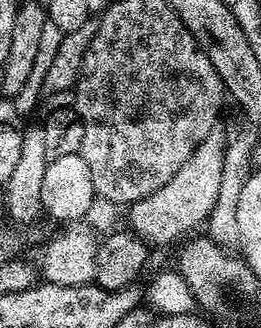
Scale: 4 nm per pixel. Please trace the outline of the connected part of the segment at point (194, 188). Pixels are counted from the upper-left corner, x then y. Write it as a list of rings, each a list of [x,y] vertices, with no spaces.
[[[216,125],[212,132],[208,132],[196,152],[192,152],[192,156],[188,156],[184,164],[180,164],[180,172],[176,172],[176,176],[172,176],[168,184],[156,188],[156,192],[140,200],[129,203],[129,229],[143,242],[154,247],[166,246],[177,238],[185,239],[193,235],[197,231],[194,229],[197,226],[199,229],[210,217],[216,204],[216,196],[220,196],[220,175],[224,172],[224,152],[228,135],[222,129],[221,125]]]

